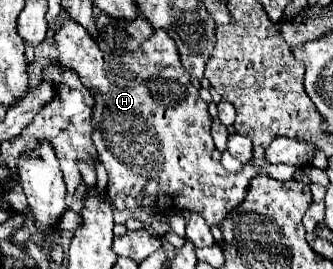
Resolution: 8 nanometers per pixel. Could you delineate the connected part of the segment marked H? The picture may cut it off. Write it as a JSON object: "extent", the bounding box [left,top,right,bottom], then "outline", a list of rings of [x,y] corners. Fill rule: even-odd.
{"extent":[54,20,297,224],"outline":[[[64,20],[60,28],[54,32],[54,46],[58,50],[58,62],[64,64],[66,68],[72,68],[80,74],[82,84],[96,94],[96,106],[94,106],[94,144],[100,156],[100,162],[104,164],[108,172],[108,186],[106,192],[114,202],[116,210],[128,208],[142,208],[142,206],[152,206],[152,208],[162,204],[164,208],[174,206],[174,208],[186,208],[200,212],[206,222],[220,224],[224,216],[236,208],[248,192],[248,182],[252,176],[265,173],[280,181],[291,180],[297,168],[284,164],[268,165],[267,168],[260,169],[255,166],[244,166],[240,172],[232,174],[222,168],[220,162],[212,160],[214,151],[214,140],[210,134],[210,114],[208,114],[208,104],[200,98],[198,90],[190,84],[190,74],[182,68],[182,60],[178,56],[178,46],[174,40],[170,40],[166,30],[156,30],[136,52],[116,56],[112,58],[110,54],[102,52],[96,42],[90,38],[90,34],[76,24],[74,20]]]}

